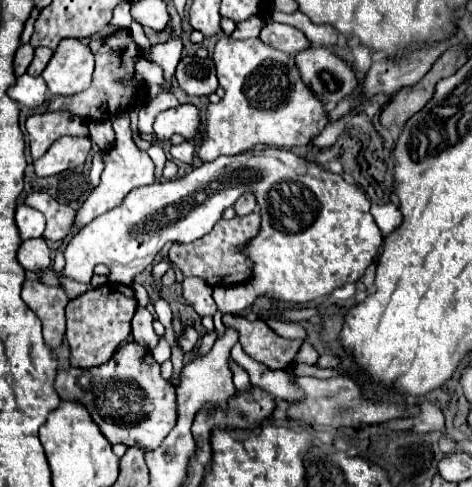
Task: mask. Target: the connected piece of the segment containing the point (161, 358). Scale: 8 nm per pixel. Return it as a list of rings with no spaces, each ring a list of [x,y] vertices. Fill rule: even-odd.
[[[161,338],[158,346],[151,351],[151,354],[154,360],[161,365],[165,360],[170,359],[171,350],[168,343]]]

